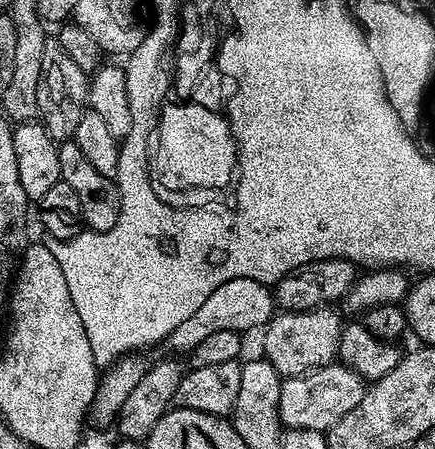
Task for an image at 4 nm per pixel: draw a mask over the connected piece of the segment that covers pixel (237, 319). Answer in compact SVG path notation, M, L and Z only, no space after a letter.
M248 278L225 280L225 284L221 284L221 288L215 289L207 297L205 304L201 304L201 308L197 308L197 312L193 312L193 316L189 316L189 320L181 320L181 324L177 324L177 328L173 328L173 332L165 339L165 346L172 350L168 350L172 355L187 356L197 348L197 344L201 344L201 340L206 340L210 334L230 330L248 332L247 330L257 329L256 331L258 331L260 328L266 327L276 313L275 296L268 283Z

